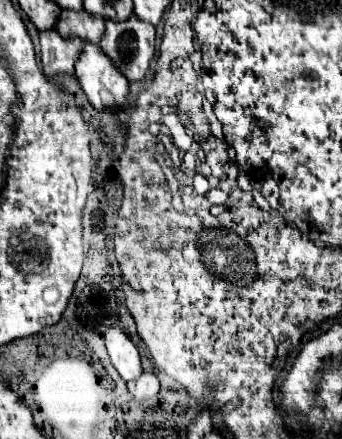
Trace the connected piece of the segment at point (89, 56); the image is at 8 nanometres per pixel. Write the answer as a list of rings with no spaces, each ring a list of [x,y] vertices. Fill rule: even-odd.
[[[85,44],[77,62],[75,74],[81,82],[89,102],[101,110],[105,102],[101,102],[101,92],[109,92],[111,102],[105,106],[127,106],[127,78],[119,72],[119,68],[111,62],[111,58],[101,50],[99,44]]]

